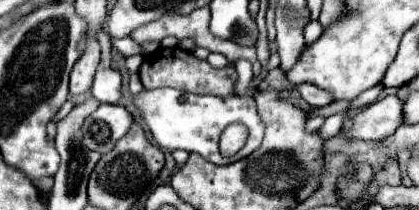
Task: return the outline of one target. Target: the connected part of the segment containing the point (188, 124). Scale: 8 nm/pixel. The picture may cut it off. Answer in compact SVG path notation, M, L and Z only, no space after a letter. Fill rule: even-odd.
M153 89L153 91L141 91L139 95L135 95L133 103L139 109L141 119L145 127L149 129L153 141L161 149L169 149L169 151L183 149L189 153L197 153L215 165L229 165L251 155L261 145L261 139L263 139L263 123L255 111L253 97L233 95L233 97L221 99L221 97L211 97L211 95L207 97L191 95L179 89ZM239 121L245 121L245 127L249 131L247 143L237 155L223 157L219 153L219 135L227 125L239 123Z

